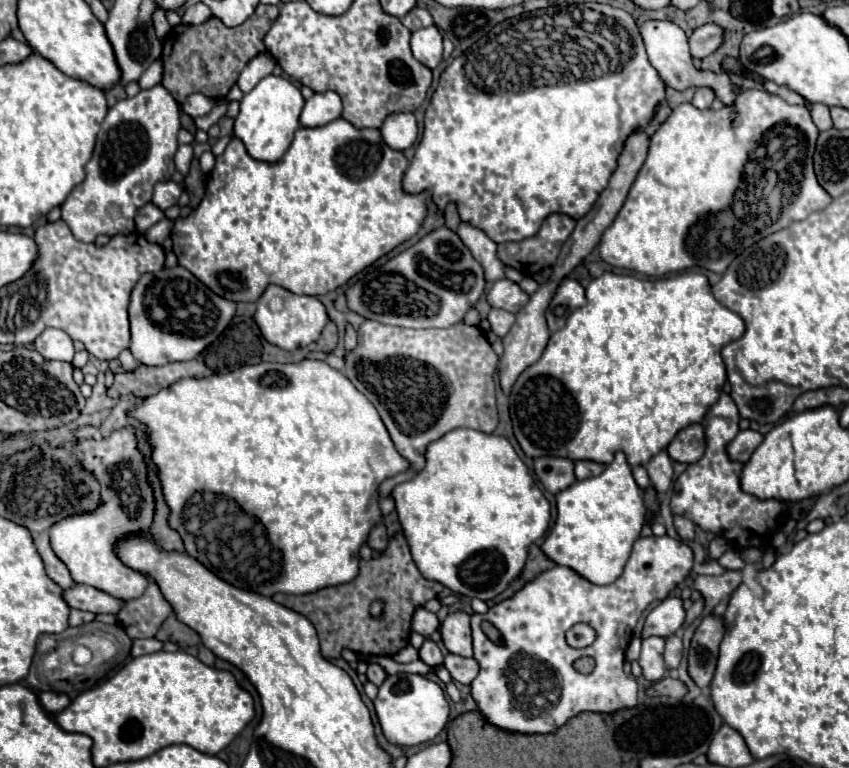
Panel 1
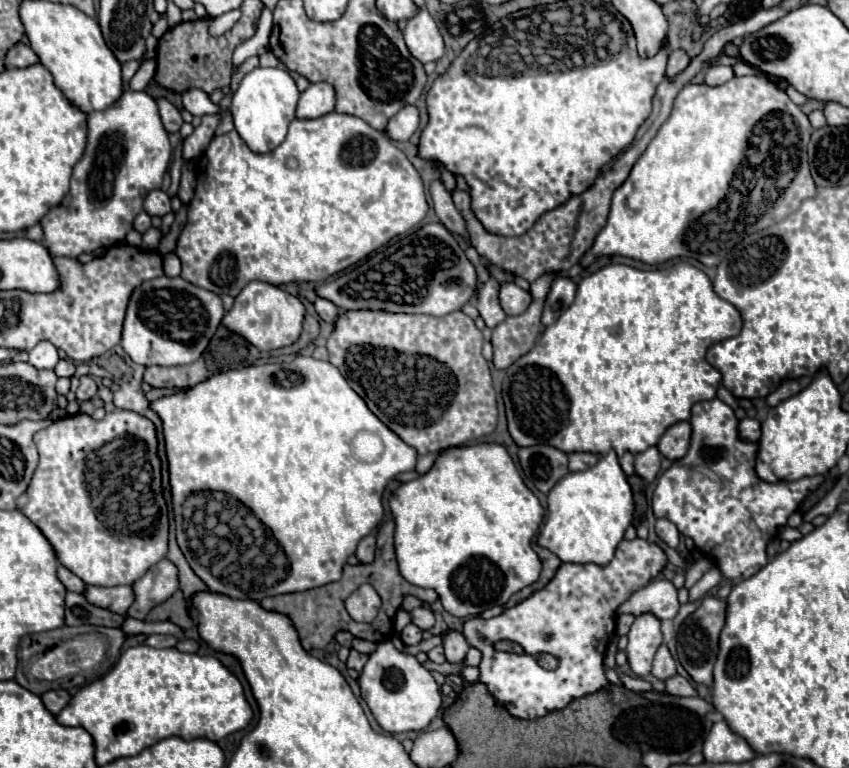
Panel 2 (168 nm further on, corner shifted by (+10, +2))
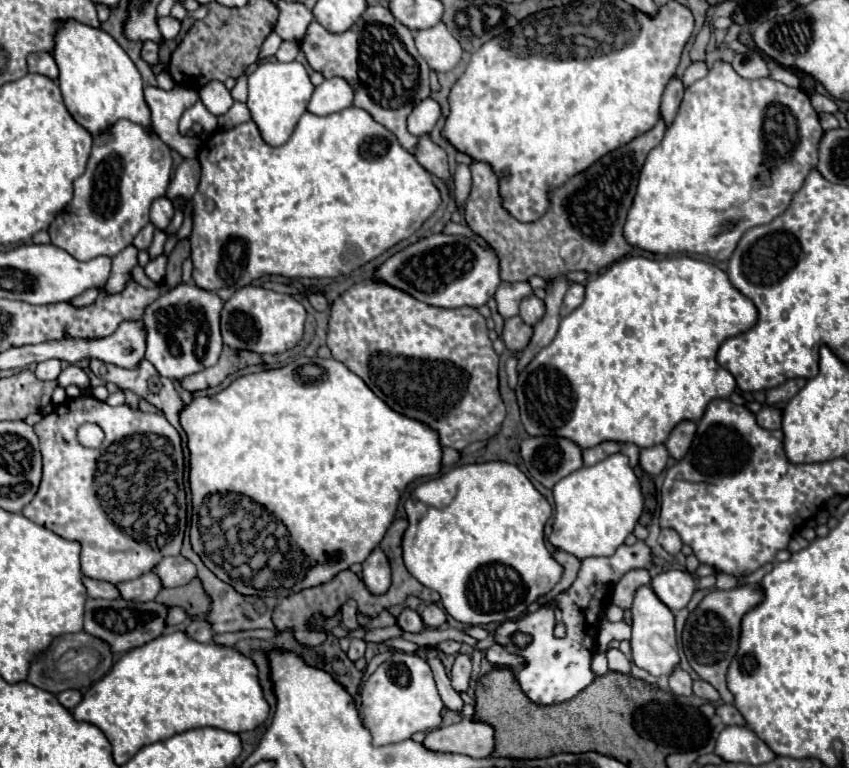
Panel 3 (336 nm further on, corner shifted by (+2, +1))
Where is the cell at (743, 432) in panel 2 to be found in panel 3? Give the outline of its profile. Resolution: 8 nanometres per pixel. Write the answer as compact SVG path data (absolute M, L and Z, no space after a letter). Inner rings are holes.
M764 405L760 409L760 413L756 415L756 419L758 419L758 425L764 429L780 429L782 427L782 409Z

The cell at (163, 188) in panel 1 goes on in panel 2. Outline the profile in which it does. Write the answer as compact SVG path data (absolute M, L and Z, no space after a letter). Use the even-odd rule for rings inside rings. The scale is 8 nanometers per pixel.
M160 188L152 190L144 200L144 210L150 216L164 216L166 212L170 212L170 196Z

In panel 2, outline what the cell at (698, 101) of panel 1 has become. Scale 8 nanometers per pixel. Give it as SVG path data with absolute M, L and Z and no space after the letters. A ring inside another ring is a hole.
M710 66L710 70L704 76L704 84L706 86L720 86L720 84L726 84L732 76L734 76L734 72L730 66Z

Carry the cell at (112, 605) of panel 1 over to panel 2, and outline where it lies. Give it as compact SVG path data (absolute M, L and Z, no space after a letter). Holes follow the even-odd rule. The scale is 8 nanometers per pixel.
M86 586L84 596L90 604L106 608L116 614L124 614L130 604L134 602L134 594L130 586L112 586L112 588L98 588L98 586Z

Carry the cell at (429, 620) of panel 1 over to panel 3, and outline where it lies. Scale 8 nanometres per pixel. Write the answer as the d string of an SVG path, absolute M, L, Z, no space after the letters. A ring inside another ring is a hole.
M430 603L430 605L426 605L424 611L422 611L422 621L424 621L424 625L428 625L428 627L440 627L440 625L446 623L446 613L444 613L438 605Z

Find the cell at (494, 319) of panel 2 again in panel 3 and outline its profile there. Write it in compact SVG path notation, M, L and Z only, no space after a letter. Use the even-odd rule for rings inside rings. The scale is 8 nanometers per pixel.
M518 281L518 283L502 283L494 295L496 303L498 303L498 311L504 319L518 315L518 305L522 299L526 299L528 295L534 295L532 287L528 281Z

